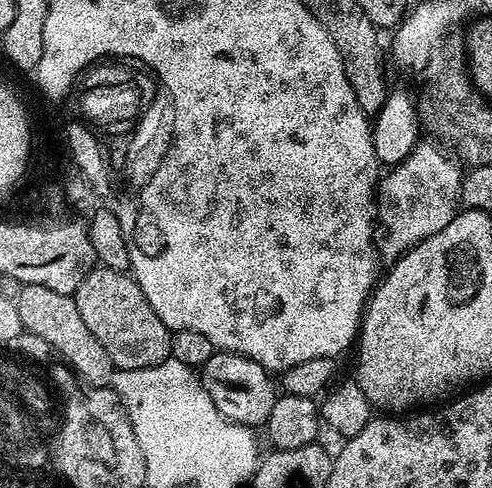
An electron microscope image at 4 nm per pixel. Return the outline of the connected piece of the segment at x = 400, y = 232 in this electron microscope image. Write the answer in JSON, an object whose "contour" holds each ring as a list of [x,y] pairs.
{"contour":[[[432,139],[417,141],[410,155],[391,166],[379,182],[376,199],[377,254],[391,263],[408,249],[422,243],[422,239],[438,235],[438,231],[442,231],[442,227],[457,215],[461,204],[461,180],[461,162],[447,148]]]}

